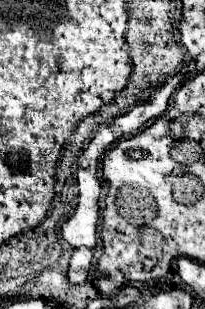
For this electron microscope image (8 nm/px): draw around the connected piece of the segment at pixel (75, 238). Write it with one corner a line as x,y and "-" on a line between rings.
87,146
77,162
77,208
75,214
61,226
61,238
65,238
73,248
85,246
93,249
97,244
97,222
99,222
99,178
98,161
103,155
103,146

